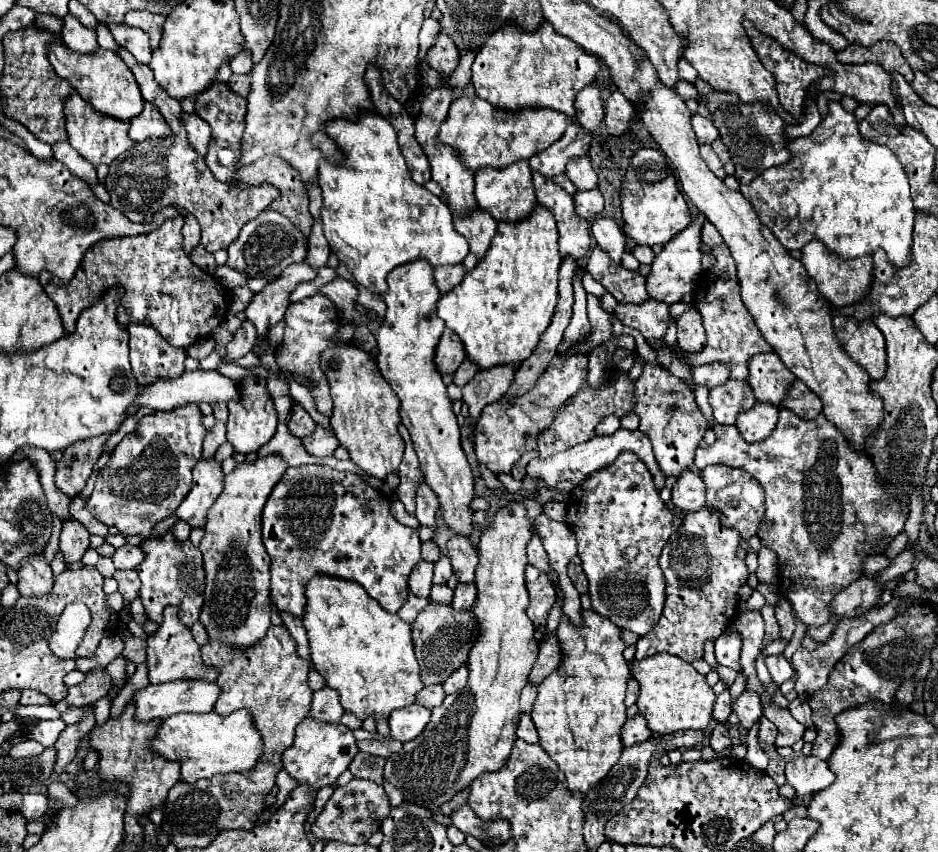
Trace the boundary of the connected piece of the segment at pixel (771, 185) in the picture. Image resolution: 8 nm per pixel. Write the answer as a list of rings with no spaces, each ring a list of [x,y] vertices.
[[[830,103],[830,115],[814,129],[814,133],[788,141],[786,149],[790,151],[788,163],[762,171],[750,183],[740,183],[740,191],[754,207],[760,221],[788,251],[802,249],[808,241],[820,241],[842,259],[856,259],[860,255],[872,255],[876,249],[884,249],[888,261],[896,269],[902,269],[912,261],[914,207],[908,177],[888,147],[880,147],[860,137],[852,113],[846,113],[840,103]]]

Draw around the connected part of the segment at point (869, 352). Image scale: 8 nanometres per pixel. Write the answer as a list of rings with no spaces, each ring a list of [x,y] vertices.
[[[836,317],[834,323],[838,323],[842,327],[842,335],[840,335],[840,343],[844,347],[844,351],[848,353],[848,357],[856,363],[860,363],[862,369],[866,369],[866,373],[870,375],[870,379],[882,379],[884,371],[886,371],[886,351],[884,351],[884,335],[880,333],[880,329],[874,323],[862,323],[858,325],[856,321],[850,319],[842,319]]]

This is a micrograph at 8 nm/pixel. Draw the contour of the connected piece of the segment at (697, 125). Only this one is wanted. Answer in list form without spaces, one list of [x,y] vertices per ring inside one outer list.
[[[694,115],[692,117],[692,127],[694,127],[694,133],[696,133],[700,145],[704,145],[704,143],[710,145],[712,141],[716,141],[720,137],[718,129],[714,127],[714,123],[710,119],[704,119],[702,115]]]

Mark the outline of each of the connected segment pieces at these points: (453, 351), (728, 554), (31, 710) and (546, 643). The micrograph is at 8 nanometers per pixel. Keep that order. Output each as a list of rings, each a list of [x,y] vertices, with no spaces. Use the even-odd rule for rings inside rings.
[[[444,329],[440,343],[436,347],[436,357],[434,357],[438,373],[440,375],[454,373],[464,359],[466,359],[466,353],[464,353],[464,345],[460,337],[456,337],[456,333],[452,333],[450,329]]]
[[[712,507],[684,517],[682,527],[668,539],[660,555],[660,567],[666,577],[666,603],[658,625],[636,643],[638,661],[656,653],[670,653],[692,663],[702,657],[706,639],[716,639],[726,631],[736,615],[736,593],[748,579],[744,561],[736,557],[738,541],[740,535],[734,529],[724,529],[720,513]]]
[[[20,705],[20,707],[16,707],[14,711],[14,717],[30,717],[30,719],[58,719],[60,717],[60,713],[58,713],[58,709],[54,707],[54,705],[40,705],[40,707],[24,707],[24,705]]]
[[[548,635],[540,643],[536,665],[532,667],[532,673],[528,677],[530,683],[542,683],[550,673],[554,673],[562,663],[562,645],[556,635]]]

